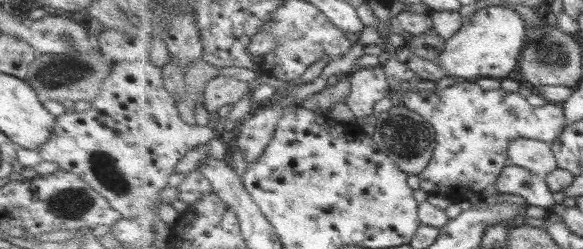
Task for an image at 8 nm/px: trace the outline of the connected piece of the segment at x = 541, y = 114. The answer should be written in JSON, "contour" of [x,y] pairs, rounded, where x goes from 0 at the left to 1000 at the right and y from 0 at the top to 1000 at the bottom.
{"contour":[[[792,317],[774,349],[765,349],[750,369],[739,365],[700,365],[691,382],[690,422],[729,470],[750,526],[750,586],[727,691],[715,699],[720,719],[720,755],[732,775],[756,779],[782,771],[792,799],[813,823],[825,815],[849,815],[849,795],[859,783],[854,767],[852,727],[859,711],[861,679],[868,655],[875,655],[873,590],[889,554],[921,558],[943,574],[954,566],[969,522],[971,474],[967,434],[947,414],[928,430],[914,430],[892,373],[871,373],[864,357],[834,365],[820,333]]]}

